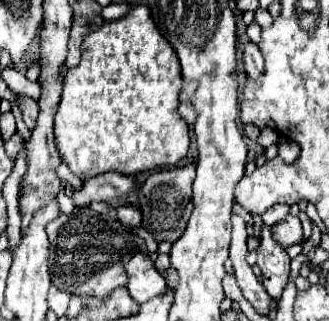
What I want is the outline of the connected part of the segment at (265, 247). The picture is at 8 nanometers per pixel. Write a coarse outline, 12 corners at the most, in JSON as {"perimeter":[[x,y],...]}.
{"perimeter":[[262,225],[258,267],[264,289],[280,301],[290,275],[286,249]]}

